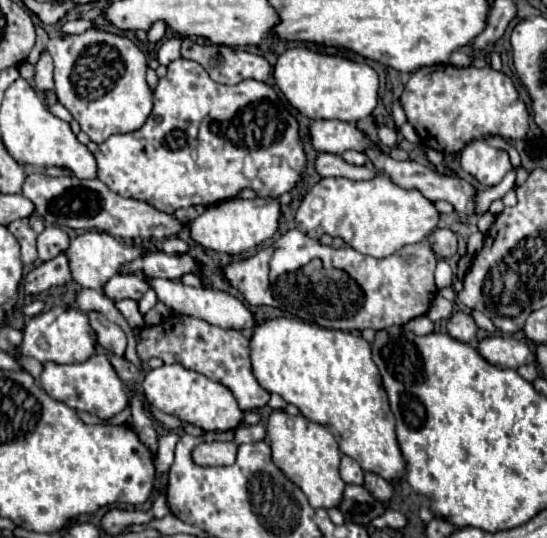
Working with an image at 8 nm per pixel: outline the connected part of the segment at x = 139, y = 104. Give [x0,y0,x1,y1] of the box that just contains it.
[48,28,152,144]

